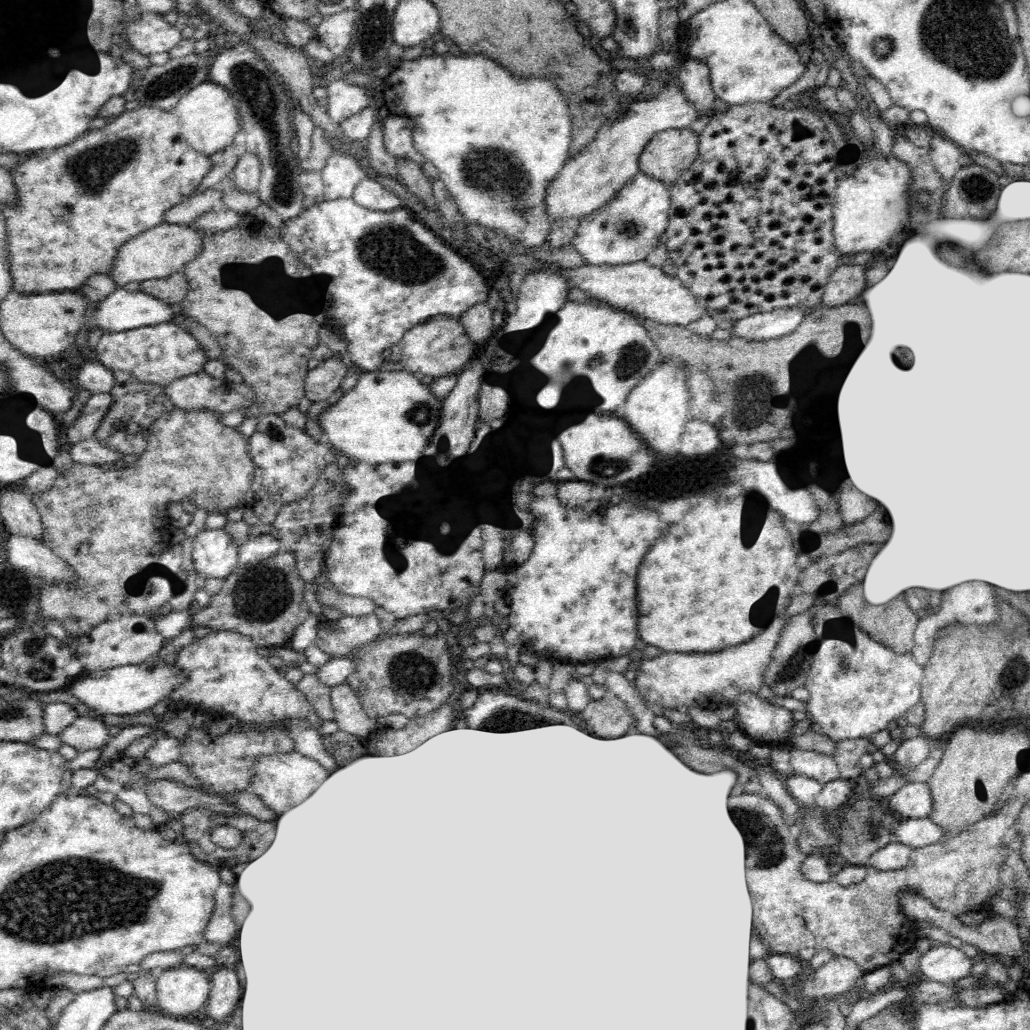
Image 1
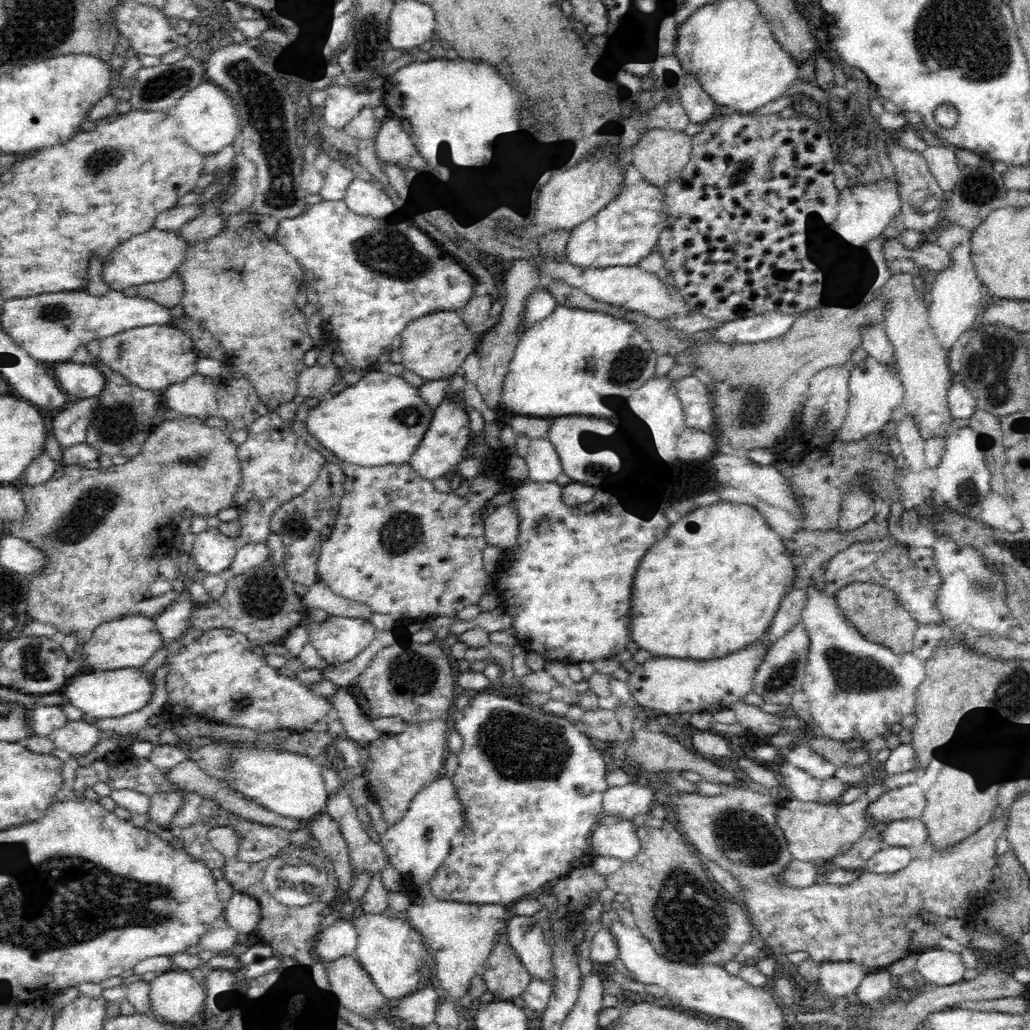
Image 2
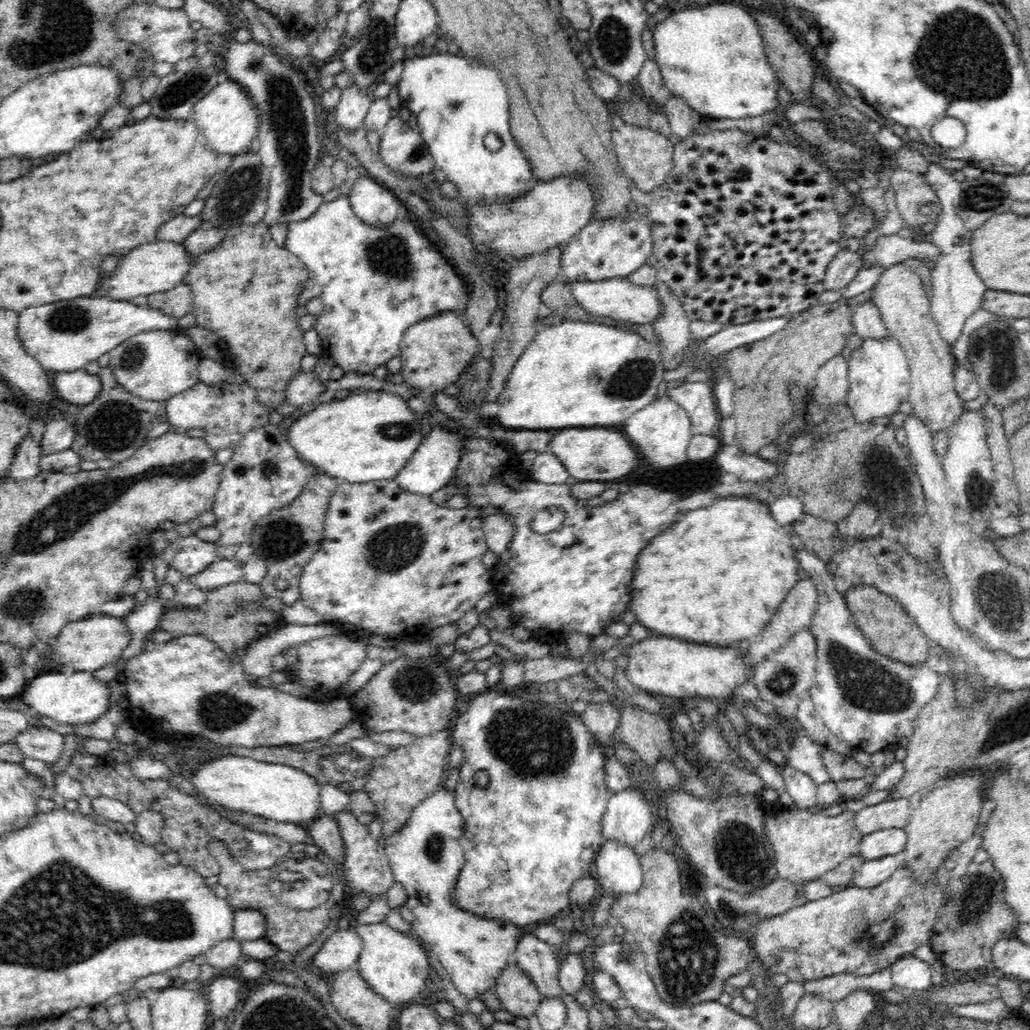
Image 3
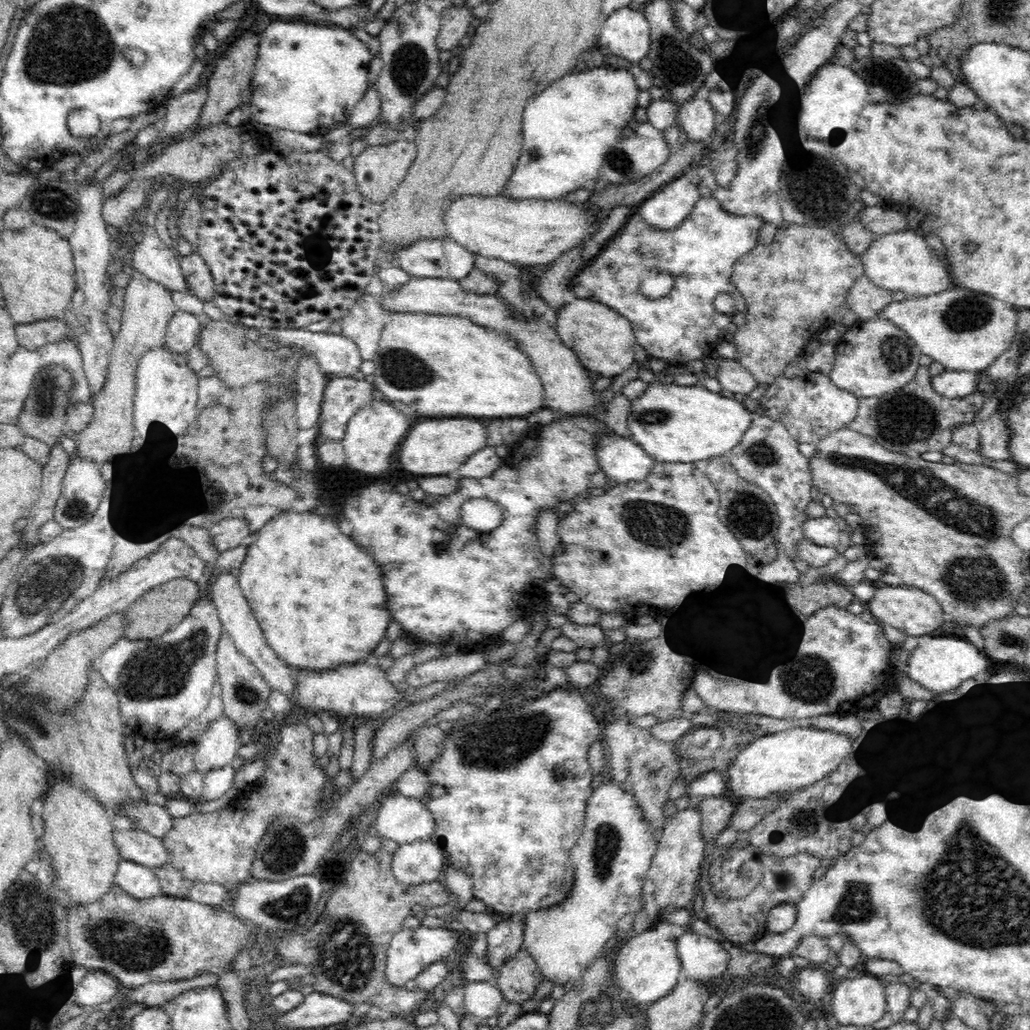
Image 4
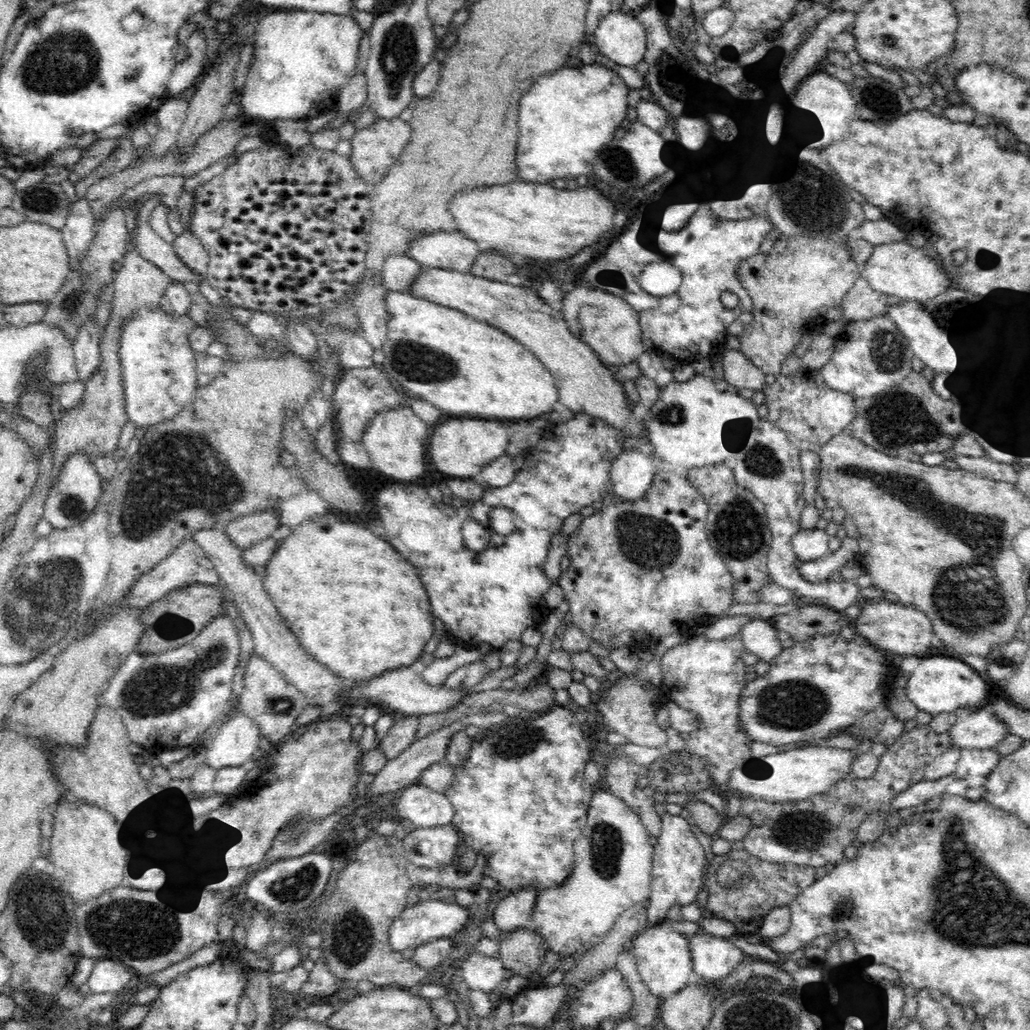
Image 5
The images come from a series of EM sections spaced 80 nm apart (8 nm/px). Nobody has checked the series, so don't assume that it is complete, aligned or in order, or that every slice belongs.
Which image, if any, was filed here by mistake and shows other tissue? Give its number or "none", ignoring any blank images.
none

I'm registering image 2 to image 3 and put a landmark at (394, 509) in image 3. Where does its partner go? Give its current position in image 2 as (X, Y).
(396, 496)

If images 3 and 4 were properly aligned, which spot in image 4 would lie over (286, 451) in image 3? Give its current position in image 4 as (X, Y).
(743, 436)

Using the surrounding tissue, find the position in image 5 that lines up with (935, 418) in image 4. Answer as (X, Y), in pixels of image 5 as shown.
(925, 416)

